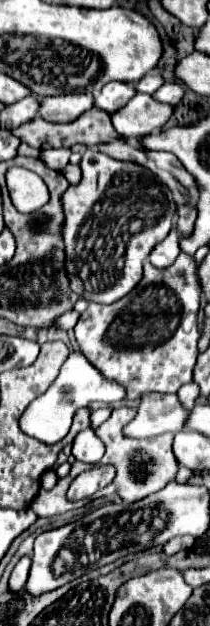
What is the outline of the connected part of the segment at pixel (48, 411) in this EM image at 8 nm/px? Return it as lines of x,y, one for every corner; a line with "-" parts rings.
73,351
69,355
69,359
63,363
61,375
43,393
43,397
37,399
37,405
41,405
41,407
37,407
37,411
35,411
35,407
29,407
27,413
21,415
19,425
21,425
23,433
27,433
27,435
31,435
43,443
59,443
69,433
75,409
87,407
91,401
117,403
117,401
123,401
123,397
127,397
127,393
117,381
103,377
101,371
97,367
93,367
81,351

